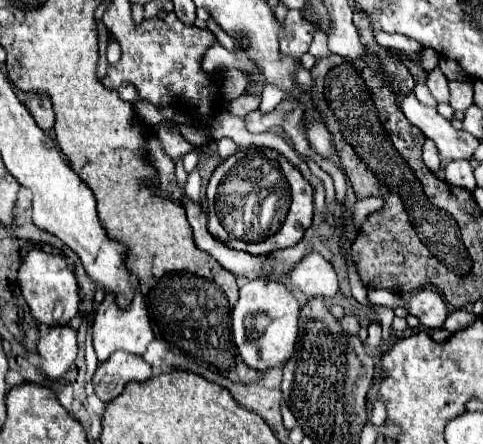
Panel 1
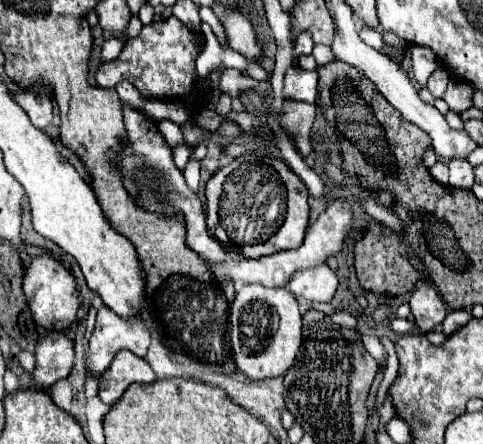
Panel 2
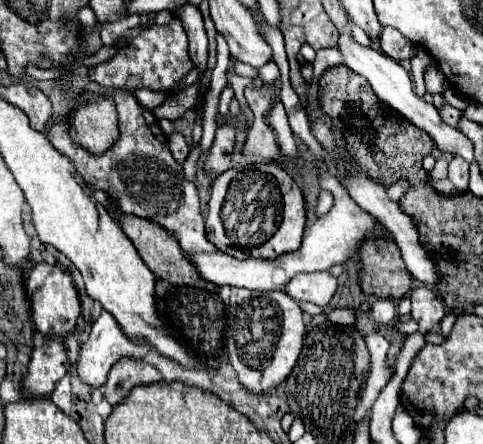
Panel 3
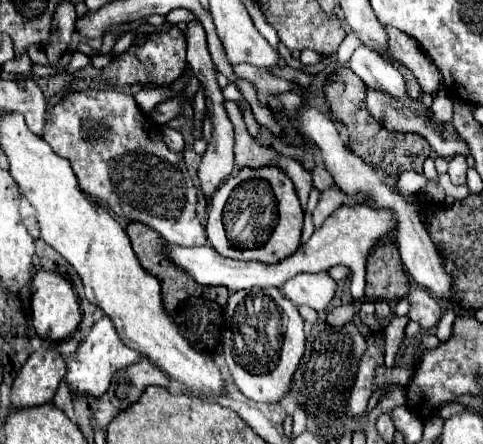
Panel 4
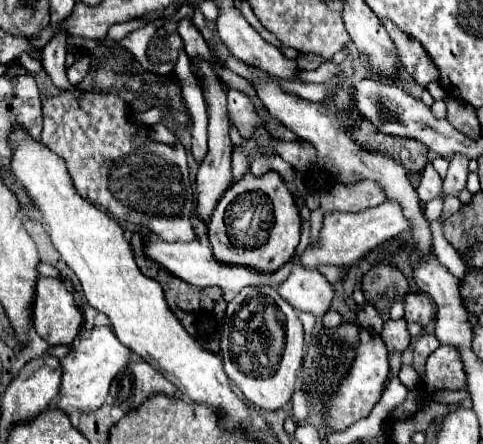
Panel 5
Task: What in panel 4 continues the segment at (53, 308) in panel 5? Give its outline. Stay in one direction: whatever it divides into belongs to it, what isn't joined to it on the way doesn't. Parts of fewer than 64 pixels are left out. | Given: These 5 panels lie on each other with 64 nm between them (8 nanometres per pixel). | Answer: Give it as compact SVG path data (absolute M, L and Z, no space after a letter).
M38 270L32 278L30 288L32 288L32 304L30 304L32 306L32 324L34 324L36 334L54 344L70 338L82 320L78 296L74 294L70 282L56 272Z

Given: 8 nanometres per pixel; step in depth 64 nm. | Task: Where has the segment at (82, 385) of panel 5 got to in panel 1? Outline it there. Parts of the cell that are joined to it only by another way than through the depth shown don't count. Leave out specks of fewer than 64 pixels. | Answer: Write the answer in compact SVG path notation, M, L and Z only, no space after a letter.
M134 290L134 300L128 306L128 310L116 308L116 304L110 300L110 296L104 298L104 302L98 306L96 316L94 316L94 326L92 326L92 342L94 342L94 352L98 356L98 362L106 362L112 352L116 350L126 350L132 354L142 356L146 352L146 346L154 340L148 312L144 306L144 300L138 290Z

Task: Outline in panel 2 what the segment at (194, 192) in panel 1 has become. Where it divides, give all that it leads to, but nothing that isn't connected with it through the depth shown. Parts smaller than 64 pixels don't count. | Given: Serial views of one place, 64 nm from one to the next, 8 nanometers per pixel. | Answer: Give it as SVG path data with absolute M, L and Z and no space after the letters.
M190 160L190 162L186 164L186 168L182 170L182 174L184 174L188 186L190 186L192 190L198 190L198 182L200 182L200 162L198 162L198 160Z

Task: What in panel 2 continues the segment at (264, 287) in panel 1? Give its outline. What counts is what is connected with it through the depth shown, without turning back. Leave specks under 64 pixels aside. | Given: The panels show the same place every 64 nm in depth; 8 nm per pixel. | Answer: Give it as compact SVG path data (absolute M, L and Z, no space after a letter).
M256 284L236 286L236 298L230 306L230 344L238 372L248 380L260 382L266 378L284 376L294 364L294 358L302 344L302 316L292 292L288 292L286 288L260 288Z

